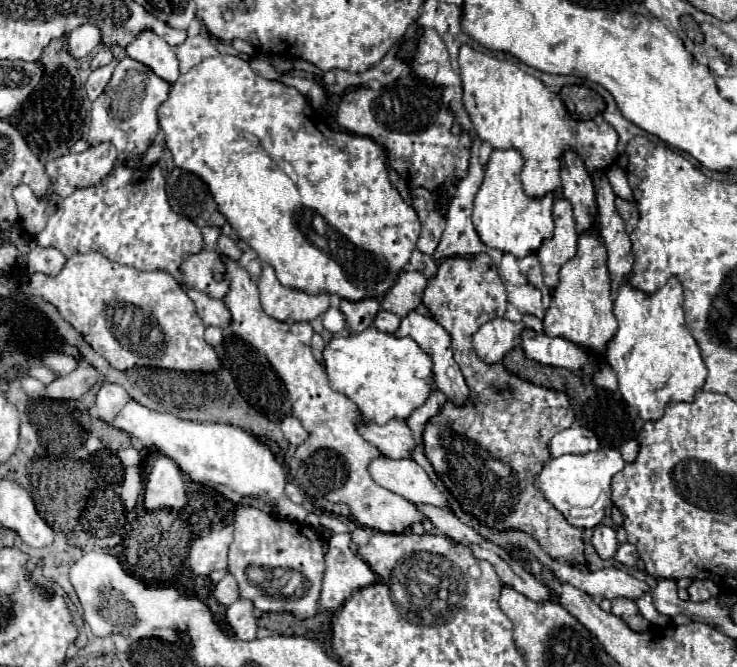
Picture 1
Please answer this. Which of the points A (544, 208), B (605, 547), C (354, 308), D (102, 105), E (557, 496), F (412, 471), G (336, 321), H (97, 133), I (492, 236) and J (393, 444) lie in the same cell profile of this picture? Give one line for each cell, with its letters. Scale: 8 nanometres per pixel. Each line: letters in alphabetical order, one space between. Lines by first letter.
A I
B
C
D H
E
F
G
J

